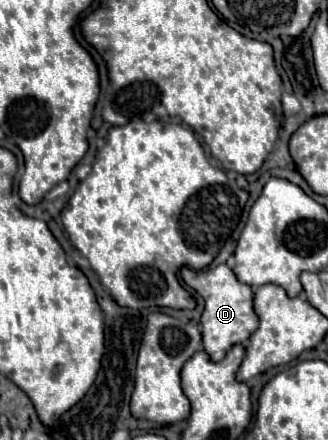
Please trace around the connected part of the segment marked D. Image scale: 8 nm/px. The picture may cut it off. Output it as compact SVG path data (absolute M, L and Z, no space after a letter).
M225 263L203 271L193 271L189 267L183 267L181 279L205 299L205 311L201 315L203 349L207 351L211 361L221 361L233 345L245 343L259 325L257 315L253 311L253 291L249 285L239 283L235 273Z

